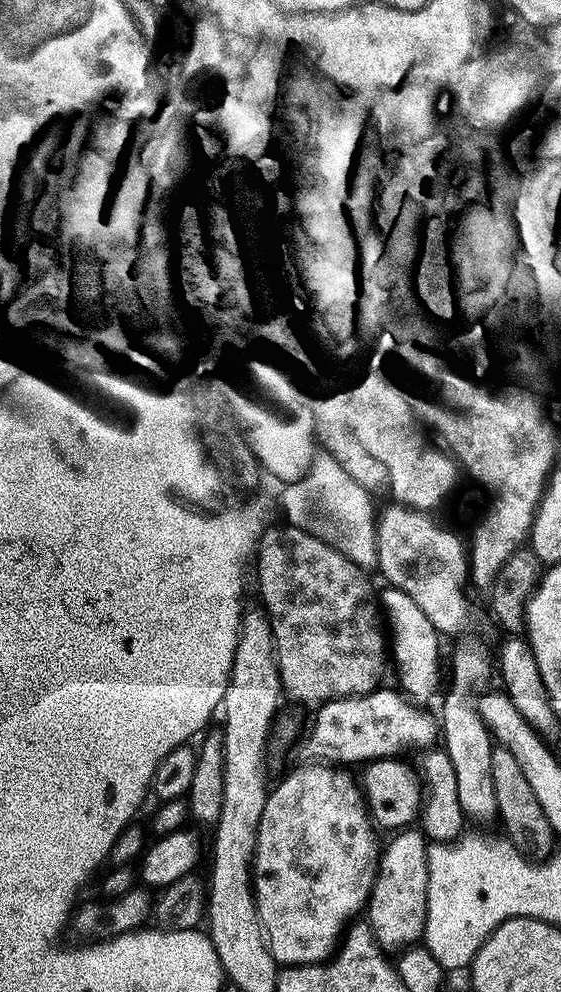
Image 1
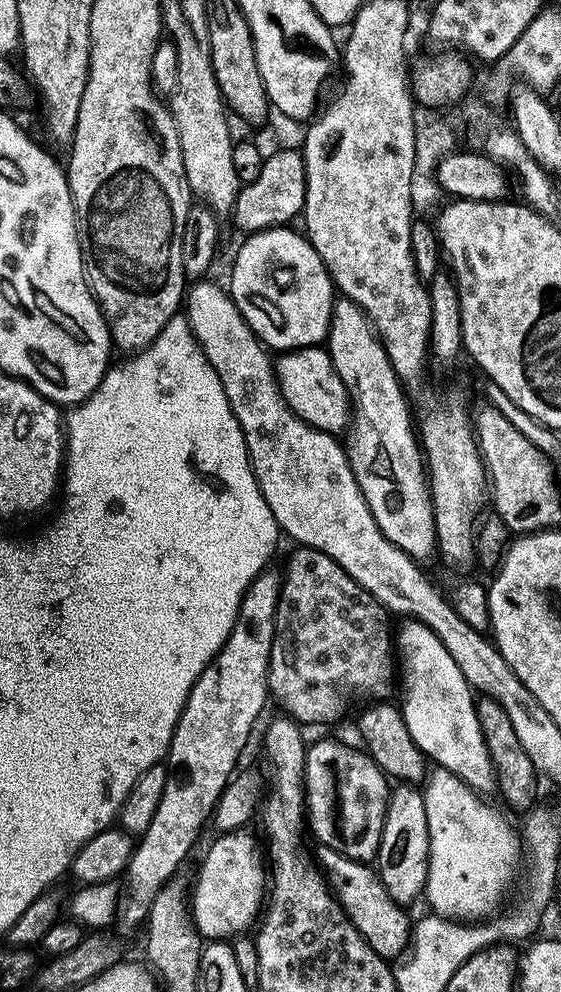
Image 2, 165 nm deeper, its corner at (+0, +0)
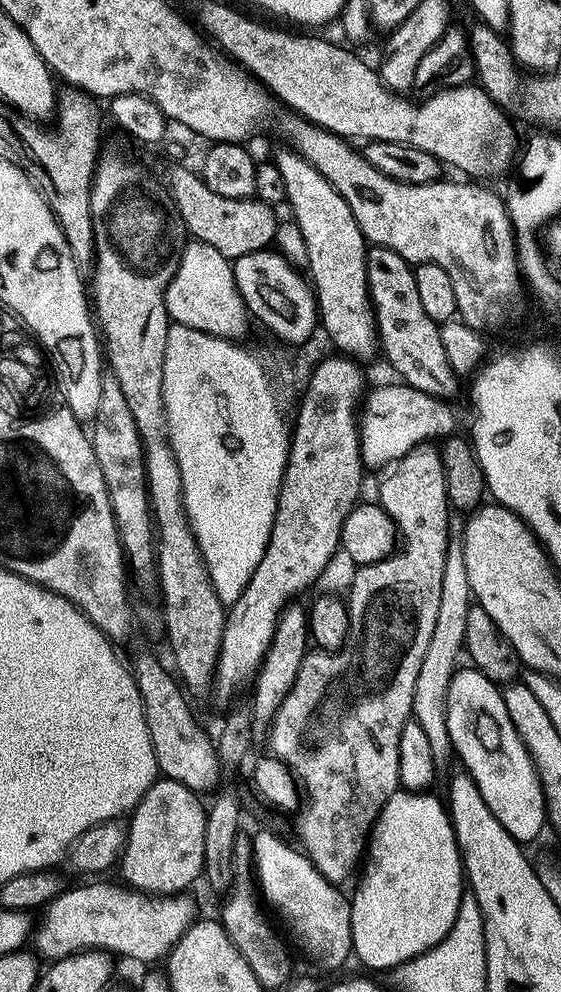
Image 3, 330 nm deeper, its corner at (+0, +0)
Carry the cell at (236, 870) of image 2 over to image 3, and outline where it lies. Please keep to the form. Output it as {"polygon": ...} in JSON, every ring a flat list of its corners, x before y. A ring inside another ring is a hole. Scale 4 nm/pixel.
{"polygon":[[84,884,55,896,35,925,35,951,48,962,83,950,107,950,121,952,132,960,163,961,197,919,195,902,188,894,152,895,116,884]]}

